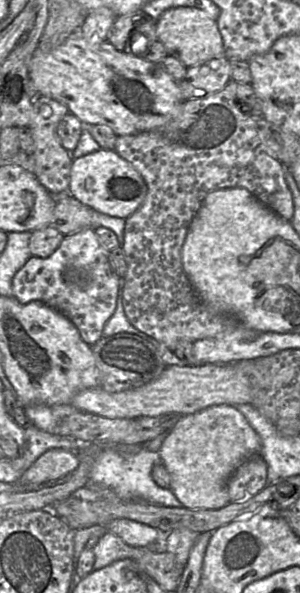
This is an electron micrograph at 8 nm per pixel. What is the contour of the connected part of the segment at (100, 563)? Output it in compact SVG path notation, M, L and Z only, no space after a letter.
M107 530L94 546L93 570L99 570L121 559L136 559L143 552L145 551L128 545L120 537Z

